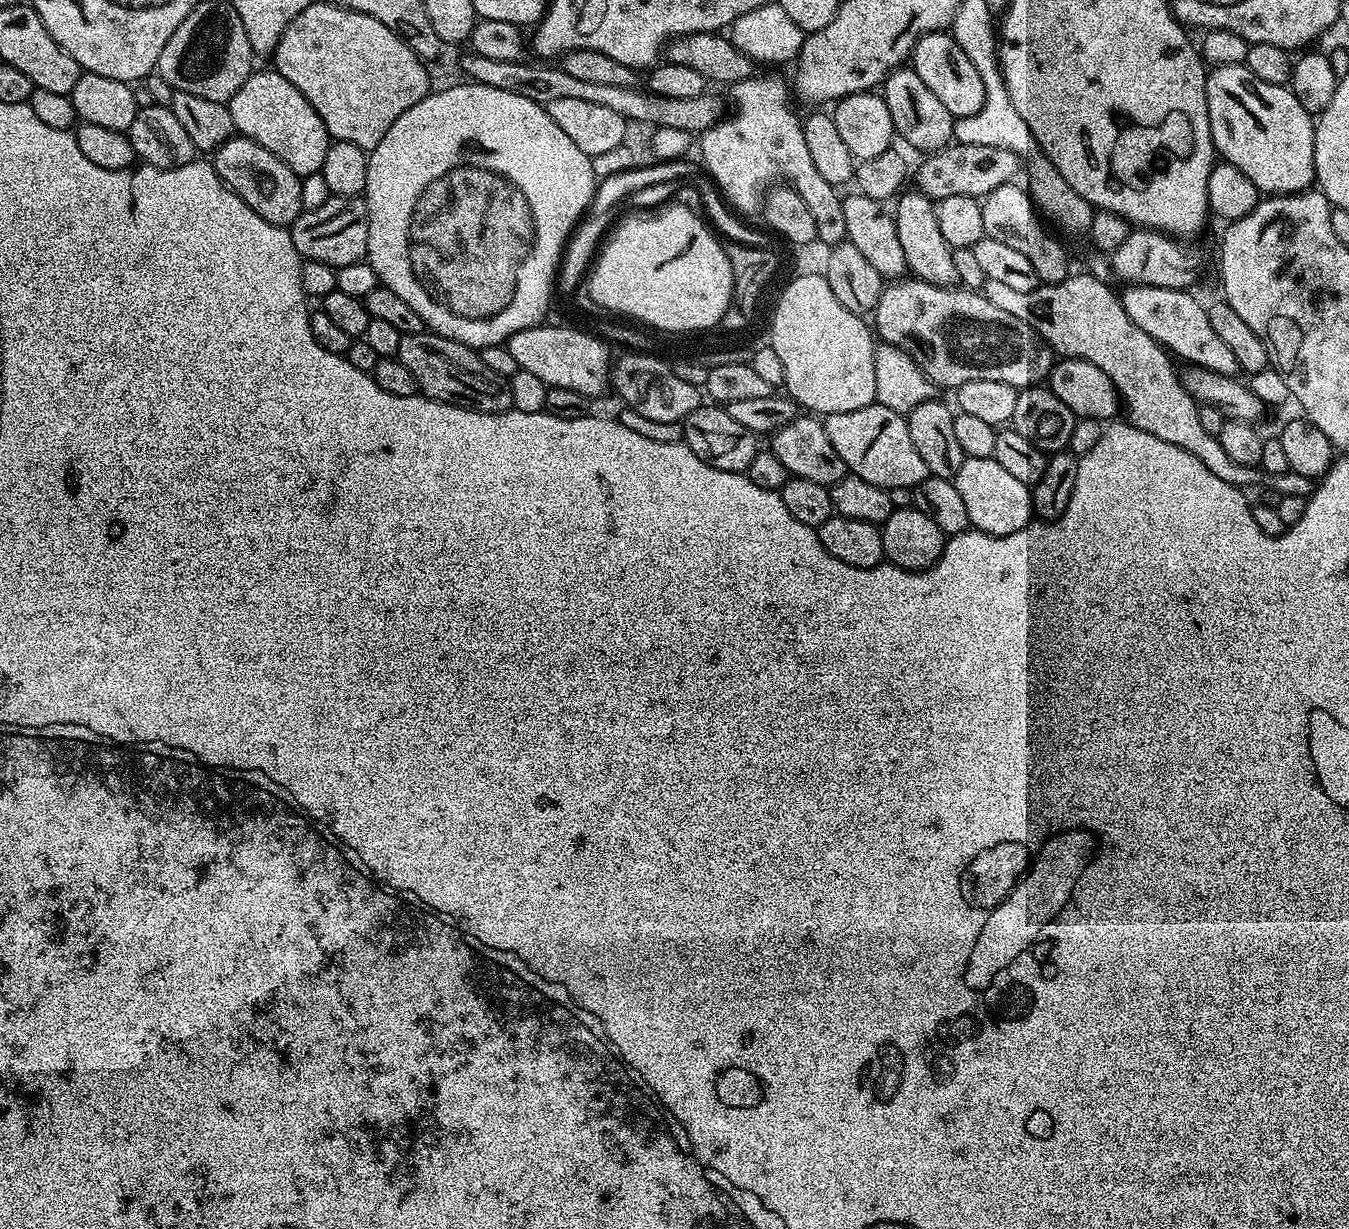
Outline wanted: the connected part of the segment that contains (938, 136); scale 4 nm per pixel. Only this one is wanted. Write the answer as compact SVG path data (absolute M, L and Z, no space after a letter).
M901 66L884 79L882 95L886 102L886 110L890 110L892 126L897 137L900 136L912 148L917 148L920 154L931 154L947 148L953 143L952 125L954 117L946 106L930 89L926 82L918 78L918 74L910 66Z

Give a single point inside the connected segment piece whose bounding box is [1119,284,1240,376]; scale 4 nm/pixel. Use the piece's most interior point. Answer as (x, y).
(1173, 317)

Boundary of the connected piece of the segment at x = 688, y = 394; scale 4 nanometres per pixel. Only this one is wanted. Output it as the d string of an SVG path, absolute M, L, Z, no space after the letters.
M632 350L628 354L621 360L619 357L610 368L611 387L614 392L616 388L627 407L651 421L683 423L685 418L703 405L704 394L701 387L678 378L669 361L659 360L656 356L644 356L648 354L640 350Z

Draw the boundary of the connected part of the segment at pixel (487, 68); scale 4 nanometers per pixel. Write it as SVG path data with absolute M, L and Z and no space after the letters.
M475 54L461 62L460 68L465 72L467 79L474 84L485 84L494 90L506 90L506 94L518 94L518 98L530 98L532 104L546 106L550 102L561 98L579 98L585 102L595 102L598 106L607 106L610 110L622 114L622 118L636 124L652 124L653 129L673 127L678 134L693 132L699 134L710 126L714 126L726 115L726 104L716 96L705 94L698 98L662 98L655 94L633 86L609 86L599 82L581 82L566 74L563 66L551 68L551 63L536 62L540 64L528 64L527 59L518 62L498 62L495 58L482 58Z

